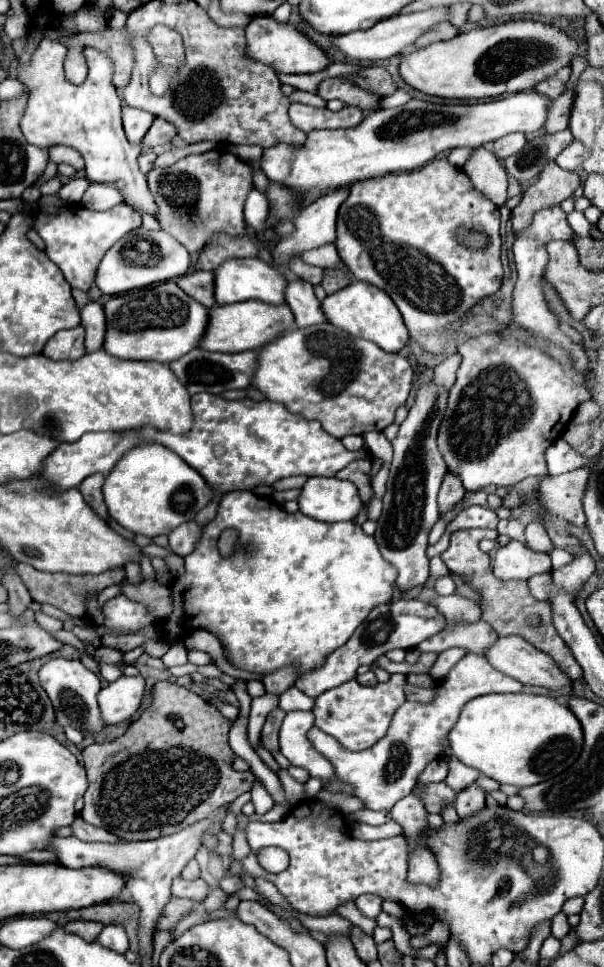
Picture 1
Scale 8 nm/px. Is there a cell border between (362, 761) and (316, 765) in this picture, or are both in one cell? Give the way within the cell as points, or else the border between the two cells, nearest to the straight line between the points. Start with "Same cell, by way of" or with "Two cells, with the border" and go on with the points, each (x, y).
Two cells, with the border (308, 739), (312, 746), (322, 756), (325, 756), (326, 760), (330, 761), (330, 764), (334, 767), (335, 777), (339, 781), (350, 785), (352, 790)

